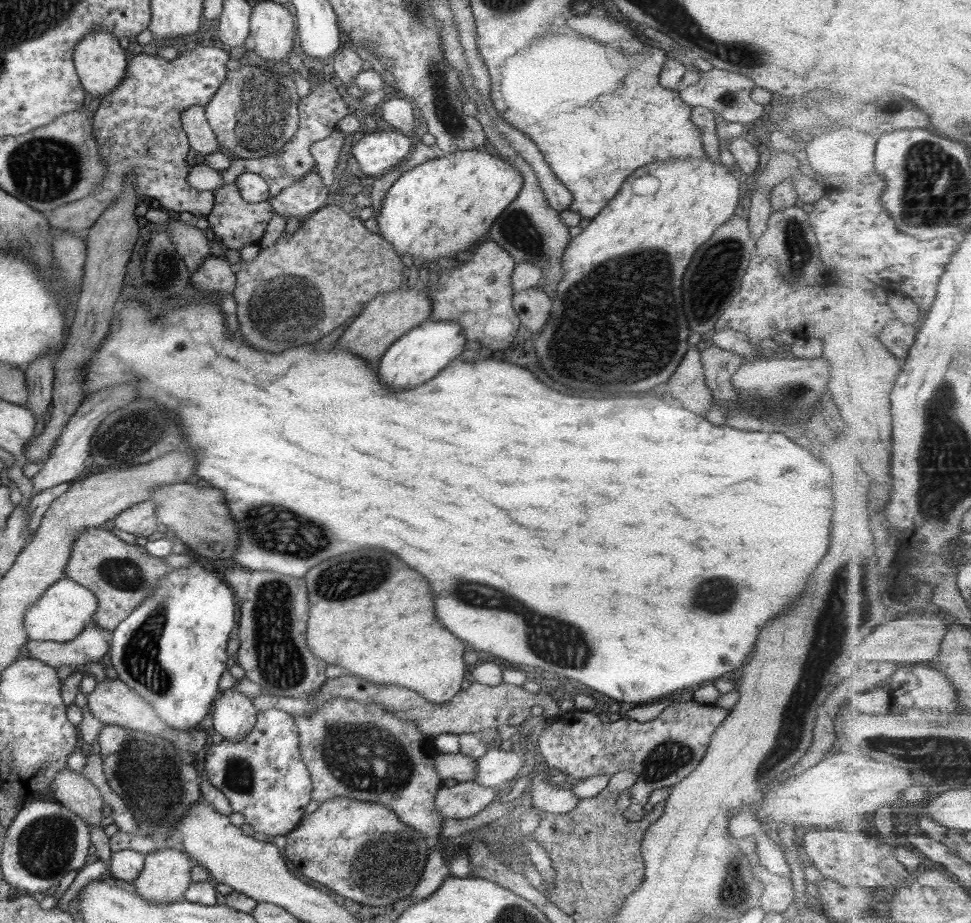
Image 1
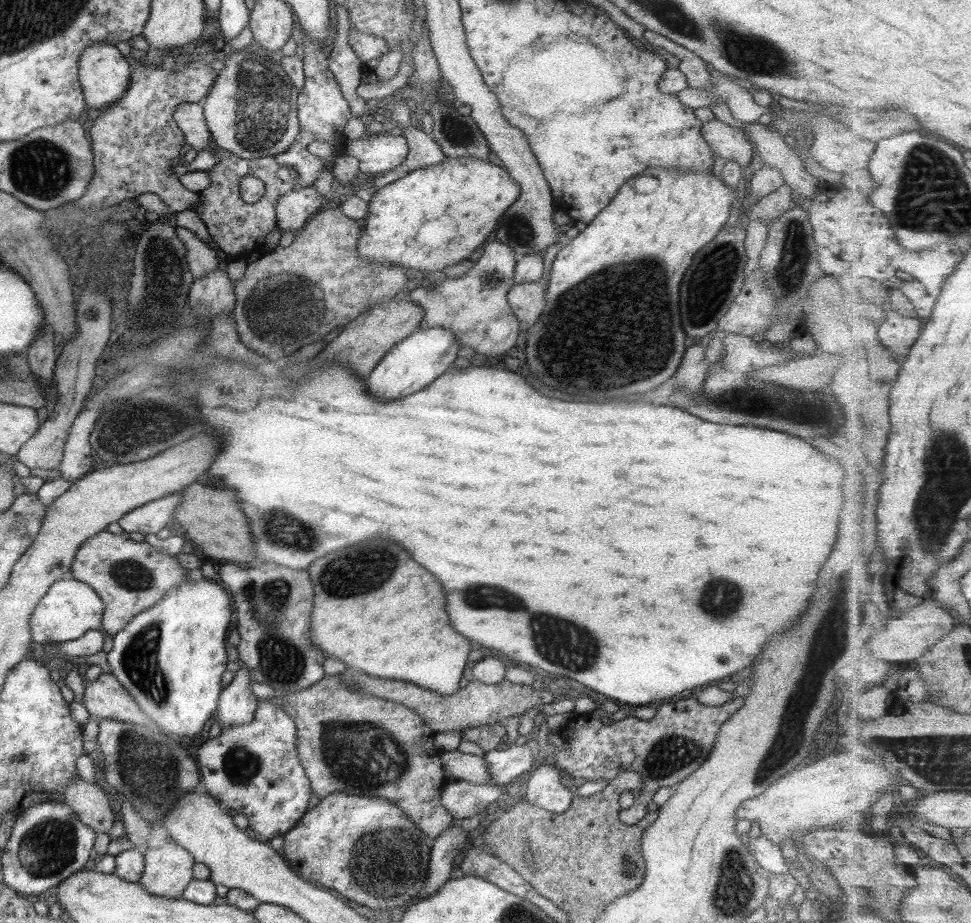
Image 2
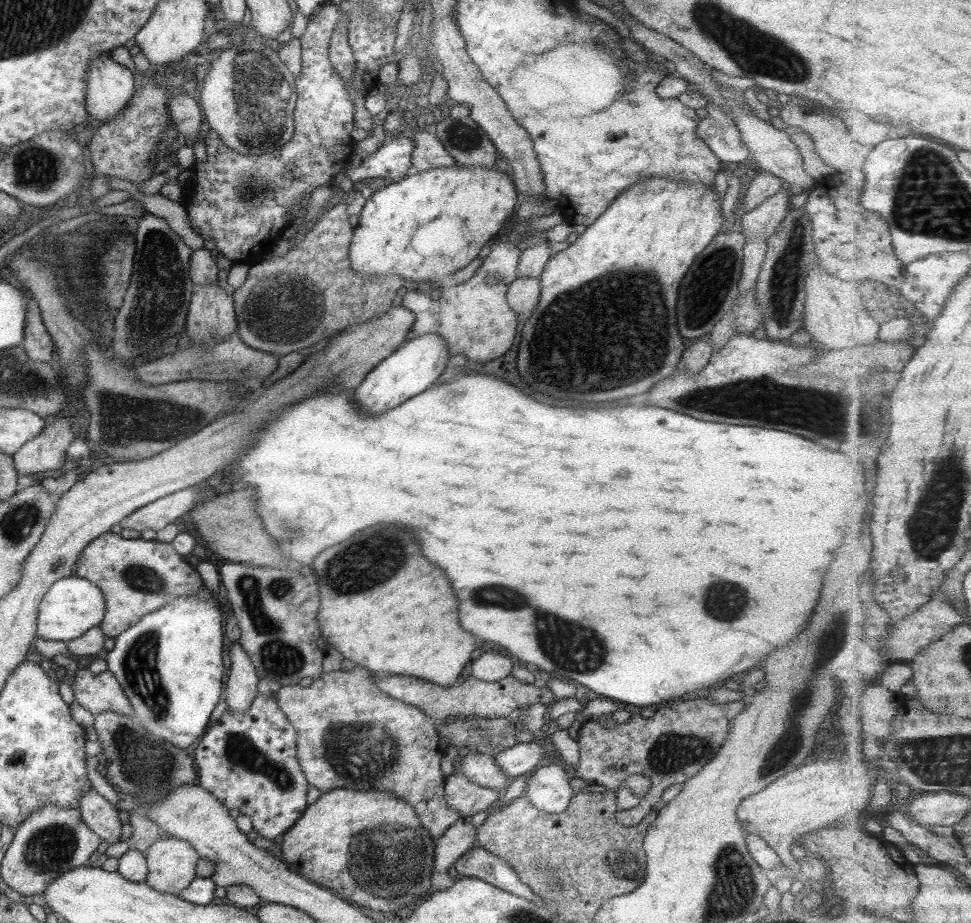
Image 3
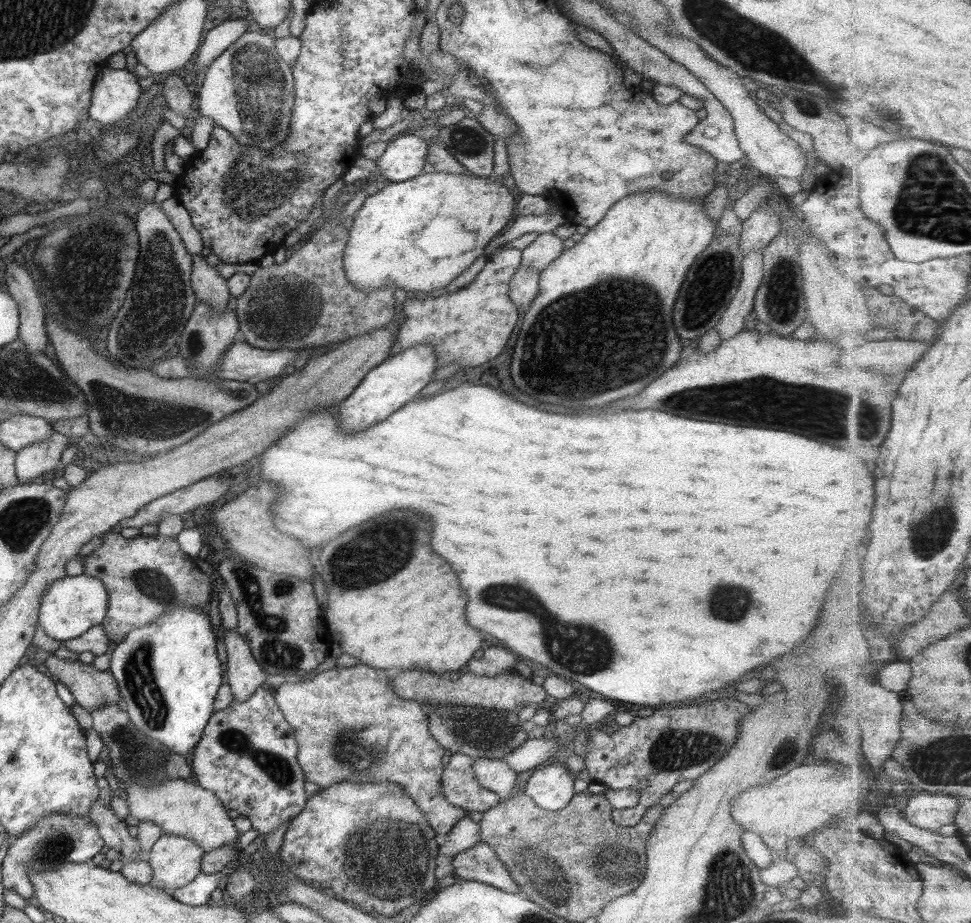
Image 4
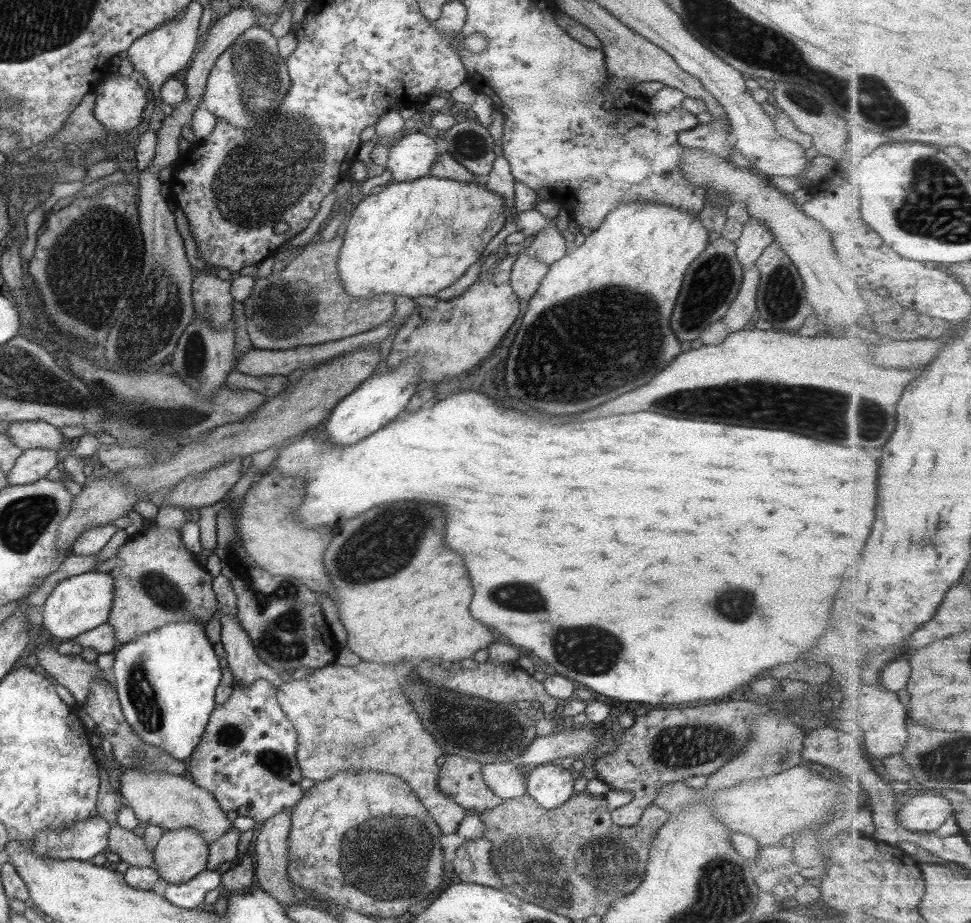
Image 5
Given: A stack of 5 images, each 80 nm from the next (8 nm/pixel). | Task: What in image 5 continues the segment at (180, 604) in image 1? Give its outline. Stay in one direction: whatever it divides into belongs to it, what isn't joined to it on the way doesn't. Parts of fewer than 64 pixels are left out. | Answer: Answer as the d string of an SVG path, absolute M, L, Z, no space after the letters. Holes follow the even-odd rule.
M196 620L166 624L159 629L144 632L113 651L114 686L125 723L141 741L161 748L177 761L189 760L199 745L209 716L216 706L214 694L222 676L219 660L203 628Z

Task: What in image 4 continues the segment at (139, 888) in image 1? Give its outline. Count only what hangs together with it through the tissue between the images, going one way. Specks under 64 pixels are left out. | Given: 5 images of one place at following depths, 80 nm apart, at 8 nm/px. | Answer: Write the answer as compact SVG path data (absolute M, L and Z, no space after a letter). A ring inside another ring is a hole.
M161 835L146 853L152 878L169 890L189 884L199 873L204 850L187 837Z

